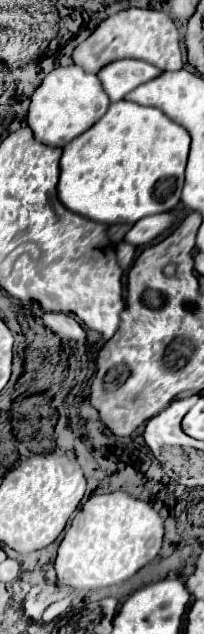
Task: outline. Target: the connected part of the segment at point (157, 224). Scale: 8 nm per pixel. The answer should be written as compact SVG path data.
M156 214L156 216L146 216L144 220L138 220L124 236L126 242L134 246L150 244L154 242L156 236L160 236L166 228L170 228L174 222L174 214Z

